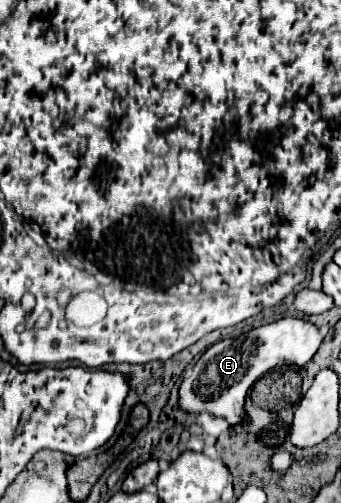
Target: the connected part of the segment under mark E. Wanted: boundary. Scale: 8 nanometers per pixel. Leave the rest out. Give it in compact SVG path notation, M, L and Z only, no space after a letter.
M296 317L256 327L234 339L224 339L208 347L192 367L192 373L184 377L178 389L178 407L190 415L208 413L212 417L222 417L230 427L236 427L244 419L244 401L248 389L276 365L306 365L318 351L320 343L322 335L318 333L318 327Z

